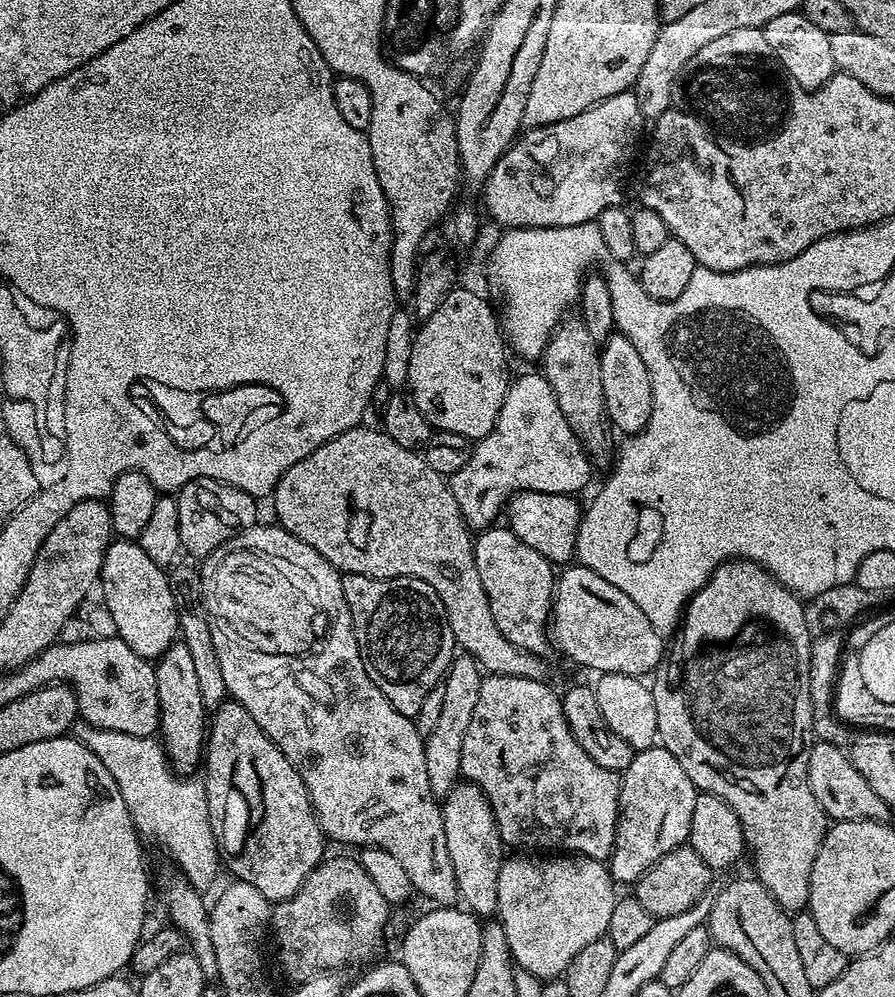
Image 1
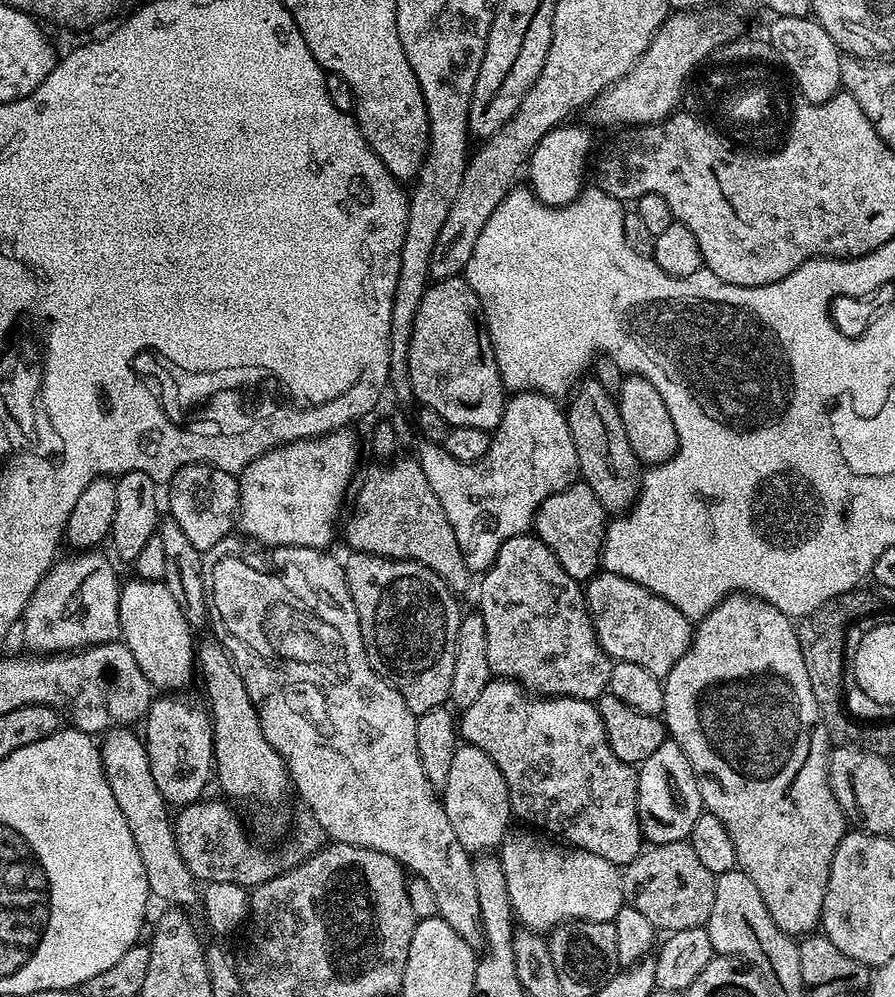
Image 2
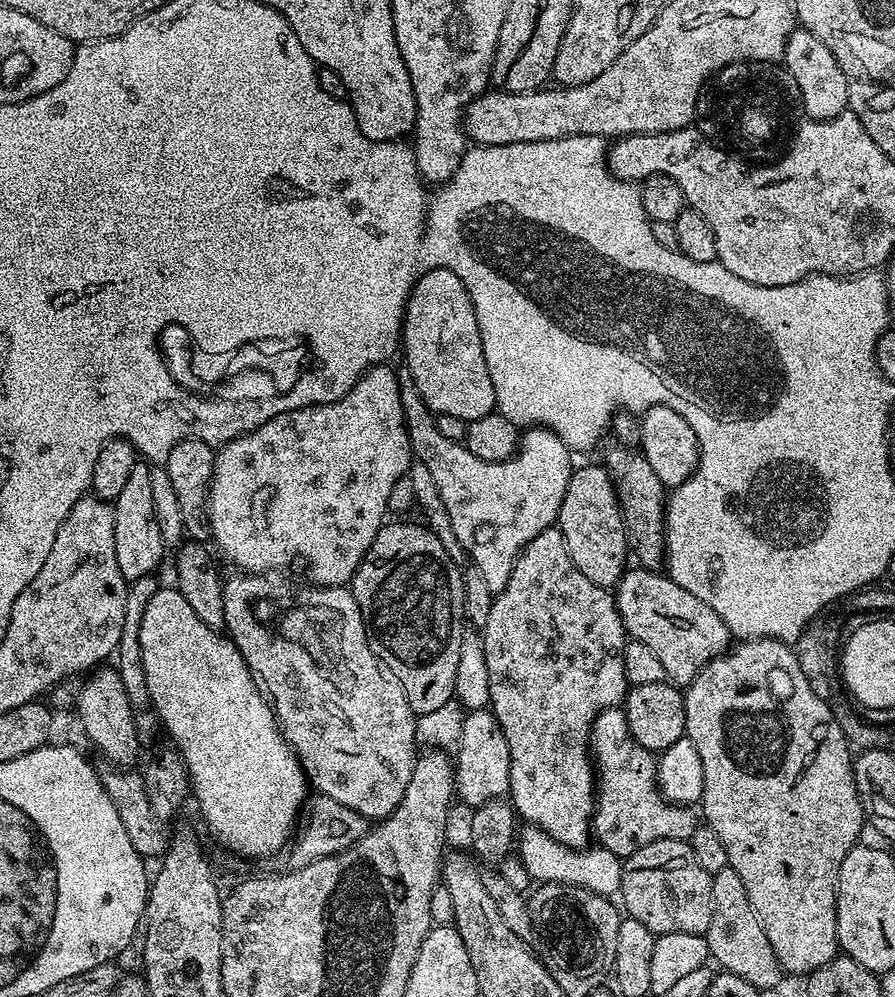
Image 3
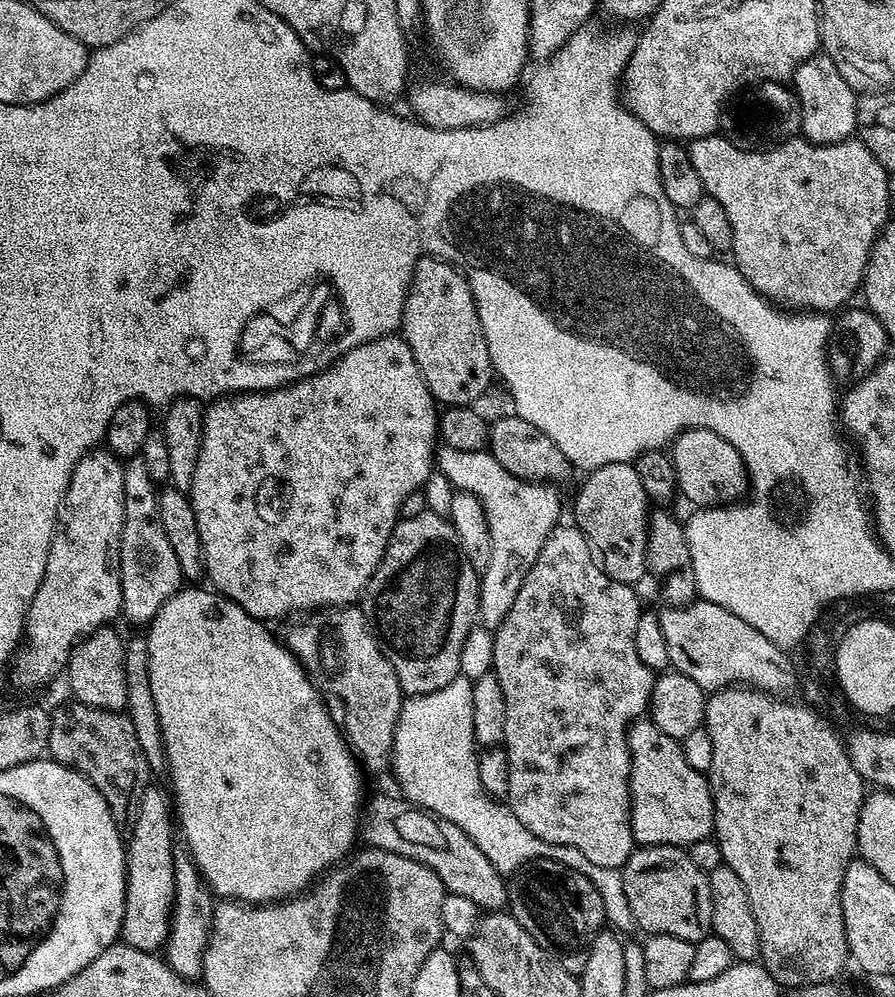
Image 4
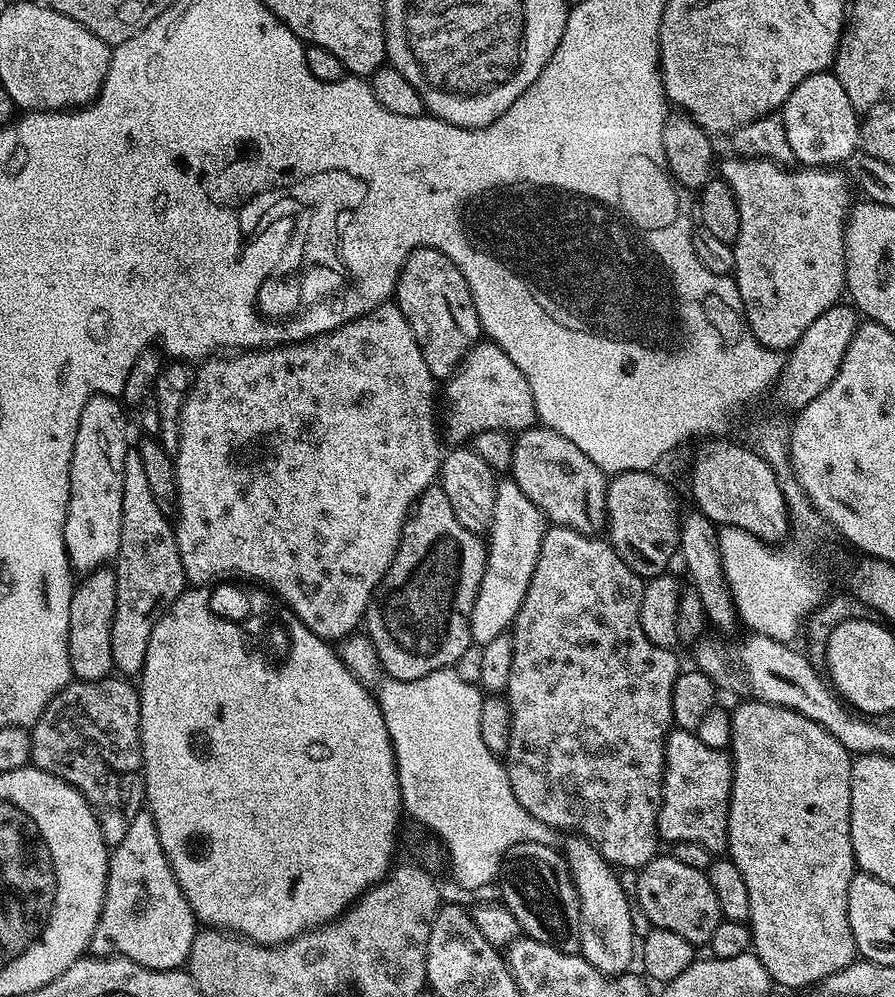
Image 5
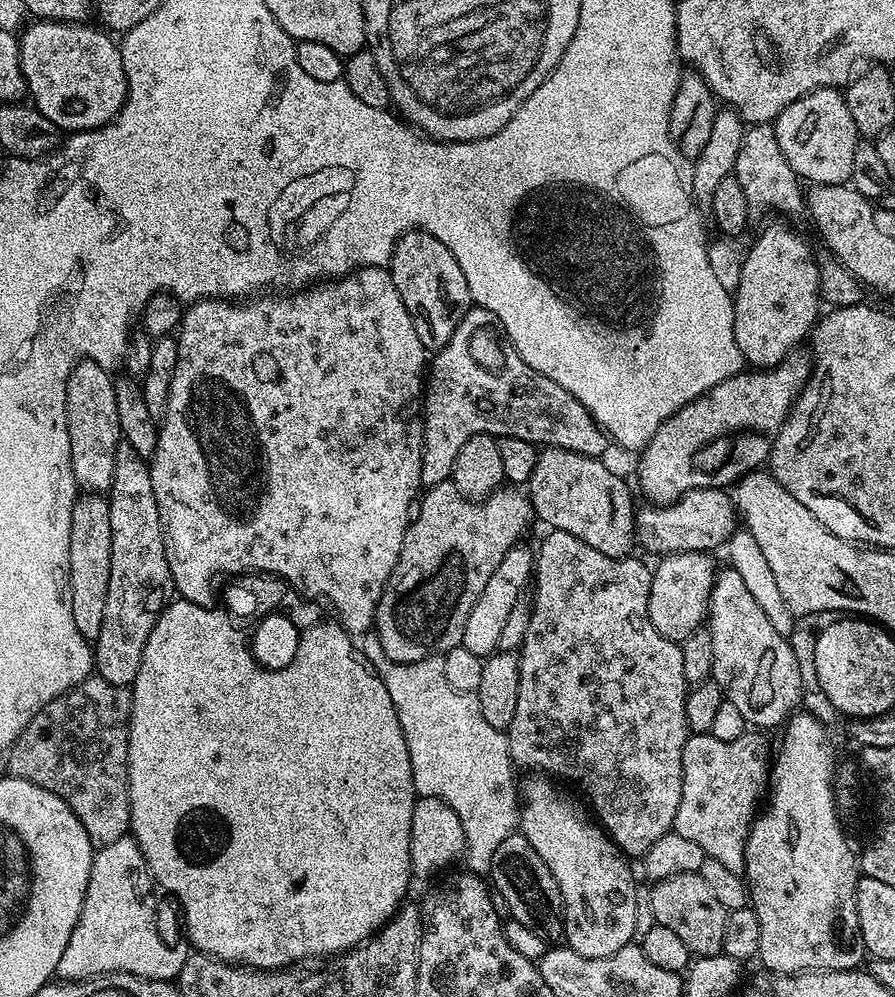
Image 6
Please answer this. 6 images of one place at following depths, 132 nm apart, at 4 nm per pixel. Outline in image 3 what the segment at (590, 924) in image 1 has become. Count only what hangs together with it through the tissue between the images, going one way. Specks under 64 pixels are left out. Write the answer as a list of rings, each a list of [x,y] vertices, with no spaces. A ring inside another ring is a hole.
[[[524,826],[518,832],[518,859],[533,881],[546,884],[577,884],[600,896],[615,897],[622,882],[622,860],[610,850],[599,846],[587,850],[567,848],[562,842],[550,838],[540,828]]]

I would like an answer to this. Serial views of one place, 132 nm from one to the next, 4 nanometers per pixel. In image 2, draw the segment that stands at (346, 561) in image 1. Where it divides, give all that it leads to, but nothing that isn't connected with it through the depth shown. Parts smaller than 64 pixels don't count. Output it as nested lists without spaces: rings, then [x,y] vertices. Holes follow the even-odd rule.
[[[400,459],[372,462],[364,477],[362,472],[355,489],[352,513],[349,516],[347,513],[342,524],[342,540],[344,536],[352,552],[369,552],[391,560],[418,562],[434,570],[434,574],[442,577],[453,592],[463,594],[468,588],[470,573],[462,558],[462,550],[458,550],[454,526],[450,526],[450,518],[446,518],[438,494],[430,490],[430,482],[426,482],[419,459]]]

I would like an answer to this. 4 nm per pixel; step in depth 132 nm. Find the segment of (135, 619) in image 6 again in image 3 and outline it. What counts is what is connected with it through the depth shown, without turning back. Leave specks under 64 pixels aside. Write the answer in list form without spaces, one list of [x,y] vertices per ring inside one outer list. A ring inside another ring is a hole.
[[[137,462],[134,470],[130,470],[128,480],[114,501],[114,554],[118,558],[118,570],[122,570],[129,582],[153,575],[166,555],[162,533],[158,530],[158,518],[154,518],[154,498],[147,463]]]

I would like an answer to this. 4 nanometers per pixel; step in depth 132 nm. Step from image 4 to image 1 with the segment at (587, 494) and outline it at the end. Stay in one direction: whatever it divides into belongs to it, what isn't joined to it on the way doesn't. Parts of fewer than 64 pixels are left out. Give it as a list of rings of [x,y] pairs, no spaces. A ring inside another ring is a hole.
[[[517,492],[506,505],[506,524],[526,546],[538,550],[553,565],[564,566],[575,557],[582,504],[572,494],[546,494],[545,492]]]

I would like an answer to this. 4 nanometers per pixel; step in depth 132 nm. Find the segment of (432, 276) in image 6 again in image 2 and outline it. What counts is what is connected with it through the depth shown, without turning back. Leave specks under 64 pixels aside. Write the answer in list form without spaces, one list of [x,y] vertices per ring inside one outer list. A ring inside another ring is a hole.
[[[460,276],[429,283],[418,305],[410,337],[408,373],[412,394],[421,405],[442,414],[449,426],[478,426],[495,430],[500,424],[506,403],[506,389],[498,362],[494,358],[492,343],[482,323],[480,300],[470,290],[468,281]]]

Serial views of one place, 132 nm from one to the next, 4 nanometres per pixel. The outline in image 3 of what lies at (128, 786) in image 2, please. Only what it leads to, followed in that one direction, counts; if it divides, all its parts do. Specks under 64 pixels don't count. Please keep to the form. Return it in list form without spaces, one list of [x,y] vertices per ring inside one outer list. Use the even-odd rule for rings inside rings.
[[[100,666],[87,677],[88,681],[77,691],[74,696],[74,709],[80,715],[80,724],[88,735],[88,740],[108,759],[107,763],[112,766],[132,766],[136,755],[142,751],[142,745],[136,729],[136,712],[133,709],[130,698],[126,698],[126,686],[122,686],[122,678],[117,674],[115,667]]]

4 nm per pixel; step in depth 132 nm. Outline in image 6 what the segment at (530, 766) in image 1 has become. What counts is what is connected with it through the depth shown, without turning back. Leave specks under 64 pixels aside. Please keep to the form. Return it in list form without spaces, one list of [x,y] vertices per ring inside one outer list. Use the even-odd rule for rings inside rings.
[[[711,734],[689,735],[682,750],[682,802],[678,802],[678,814],[674,814],[672,831],[698,842],[705,856],[718,858],[722,866],[743,873],[744,843],[748,829],[758,815],[770,779],[770,748],[760,736],[745,734],[734,738],[734,742],[722,742]]]

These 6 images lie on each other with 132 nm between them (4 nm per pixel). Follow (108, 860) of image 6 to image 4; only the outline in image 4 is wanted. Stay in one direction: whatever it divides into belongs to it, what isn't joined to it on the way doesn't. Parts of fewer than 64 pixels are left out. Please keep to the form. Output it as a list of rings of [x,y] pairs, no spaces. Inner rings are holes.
[[[155,786],[145,788],[131,828],[132,833],[126,836],[126,898],[120,936],[123,943],[138,950],[159,953],[167,944],[168,932],[172,929],[174,862],[178,852],[172,845],[174,808],[165,789],[163,792]]]

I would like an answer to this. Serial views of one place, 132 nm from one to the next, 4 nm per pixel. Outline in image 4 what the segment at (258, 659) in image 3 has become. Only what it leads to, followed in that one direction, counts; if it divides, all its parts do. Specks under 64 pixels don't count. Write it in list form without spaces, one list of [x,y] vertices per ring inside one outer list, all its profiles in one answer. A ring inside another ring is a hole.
[[[341,606],[317,610],[301,620],[304,621],[282,636],[283,643],[312,680],[329,697],[340,700],[344,707],[342,731],[361,765],[369,773],[380,772],[383,768],[385,771],[392,758],[392,735],[398,722],[402,693],[394,666],[384,657],[384,649],[368,619],[359,607]]]

